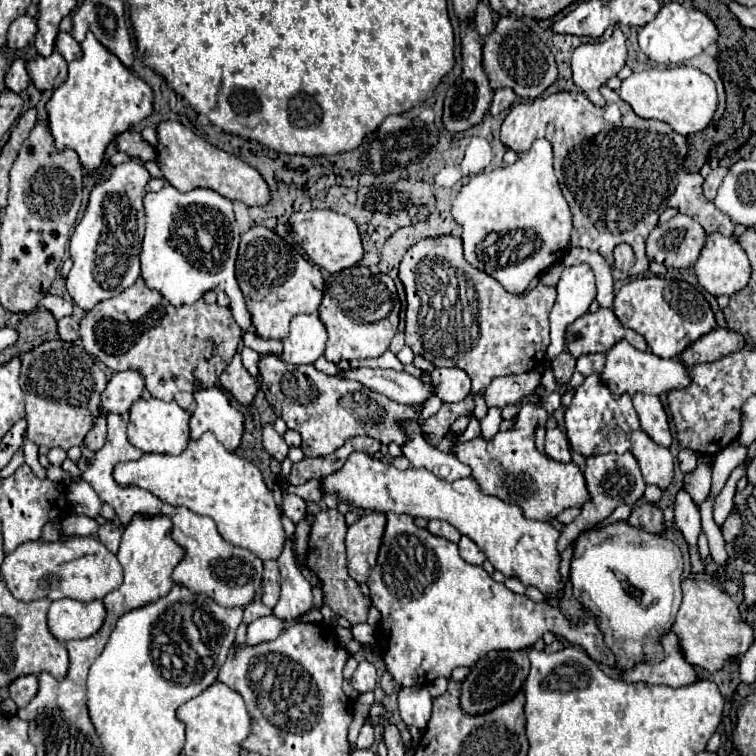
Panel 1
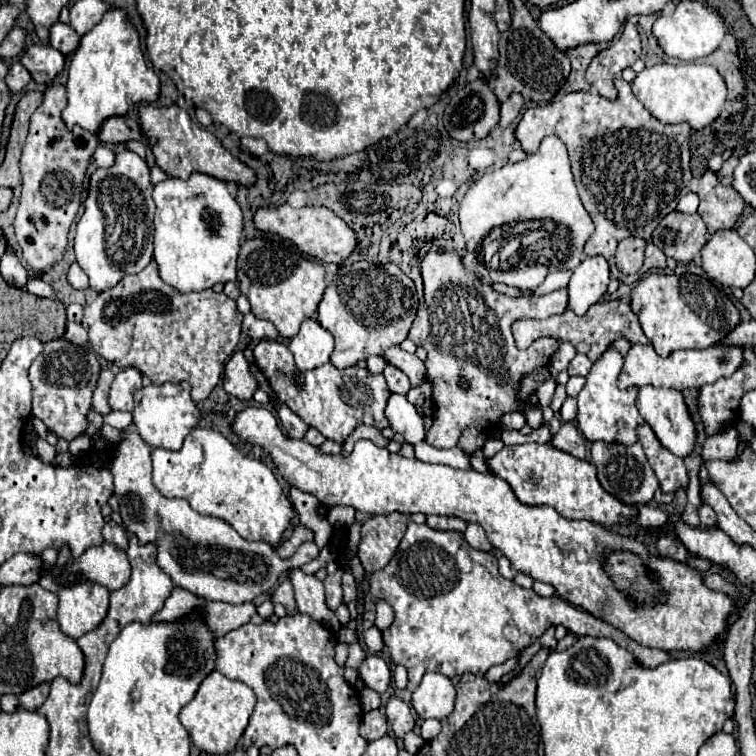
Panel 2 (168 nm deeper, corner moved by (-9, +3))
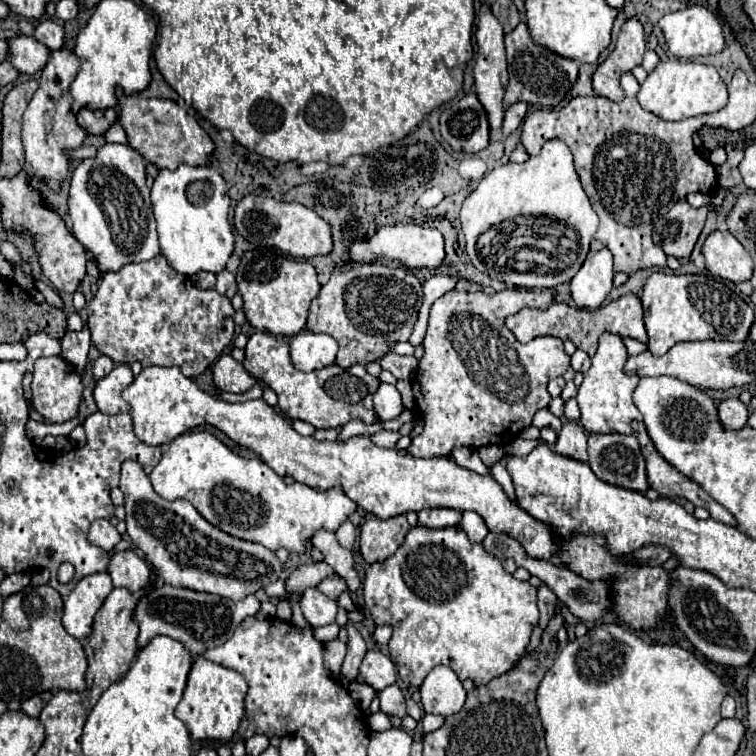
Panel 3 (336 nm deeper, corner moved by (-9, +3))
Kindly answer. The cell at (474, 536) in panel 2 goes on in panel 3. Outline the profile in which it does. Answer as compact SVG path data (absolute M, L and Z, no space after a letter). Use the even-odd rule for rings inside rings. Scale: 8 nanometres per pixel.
M465 511L465 513L463 513L461 529L467 533L469 541L473 541L473 543L483 543L485 535L489 533L483 517L477 515L477 513L473 513L473 511Z

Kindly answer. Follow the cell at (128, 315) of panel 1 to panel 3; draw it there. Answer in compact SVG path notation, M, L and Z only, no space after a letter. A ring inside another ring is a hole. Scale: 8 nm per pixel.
M157 255L145 263L129 263L117 273L103 275L95 297L87 305L87 311L91 343L113 363L131 365L133 361L139 361L143 367L179 367L183 375L191 379L203 375L235 337L235 309L231 307L231 301L225 295L219 295L215 289L197 289L189 277L175 273L163 255Z

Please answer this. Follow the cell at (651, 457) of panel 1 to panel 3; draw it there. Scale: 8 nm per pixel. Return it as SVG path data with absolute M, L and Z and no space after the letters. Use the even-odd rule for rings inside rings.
M637 423L637 439L641 445L641 453L645 457L647 463L647 477L649 477L649 485L659 491L659 495L675 499L675 497L685 497L687 501L691 501L695 507L707 507L711 517L715 521L721 521L725 525L737 525L735 517L717 501L713 501L703 489L701 485L697 485L695 481L691 481L689 477L685 477L679 469L675 469L671 463L667 463L659 451L655 449L653 441L647 435L647 429L643 423Z

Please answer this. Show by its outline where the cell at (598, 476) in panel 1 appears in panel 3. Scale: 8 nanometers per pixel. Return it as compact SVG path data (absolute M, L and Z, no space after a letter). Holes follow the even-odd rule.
M621 433L589 435L589 467L601 481L609 485L639 491L639 493L647 493L649 489L649 483L645 477L645 459L639 451L639 443L635 435L621 435Z

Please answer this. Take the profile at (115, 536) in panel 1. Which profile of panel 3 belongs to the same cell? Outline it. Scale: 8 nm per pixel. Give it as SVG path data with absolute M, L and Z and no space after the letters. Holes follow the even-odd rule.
M97 519L97 521L91 523L89 541L93 545L105 549L105 551L111 551L121 541L121 535L119 535L119 531L107 519Z

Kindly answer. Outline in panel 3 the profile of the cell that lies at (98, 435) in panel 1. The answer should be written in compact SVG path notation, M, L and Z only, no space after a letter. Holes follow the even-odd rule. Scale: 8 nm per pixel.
M101 355L97 361L95 361L95 365L93 365L93 377L95 377L95 381L99 381L101 377L107 377L111 371L113 371L113 361L109 359L109 357L105 357L105 355Z

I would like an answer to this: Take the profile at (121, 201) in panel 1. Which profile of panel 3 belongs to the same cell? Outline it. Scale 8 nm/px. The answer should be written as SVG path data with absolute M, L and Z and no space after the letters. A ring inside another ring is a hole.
M107 143L95 159L83 159L69 189L69 217L73 237L87 249L99 273L111 273L127 263L149 261L159 255L159 241L145 183L145 159L129 145Z

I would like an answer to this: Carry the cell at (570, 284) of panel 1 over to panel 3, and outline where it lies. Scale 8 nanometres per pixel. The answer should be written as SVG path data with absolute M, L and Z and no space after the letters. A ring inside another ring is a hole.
M609 249L589 253L583 267L569 281L571 297L579 309L597 309L613 285L613 259Z

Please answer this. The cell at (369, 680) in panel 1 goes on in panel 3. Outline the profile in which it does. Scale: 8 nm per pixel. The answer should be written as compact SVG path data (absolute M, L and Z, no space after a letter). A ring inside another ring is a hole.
M367 651L363 663L361 663L361 677L367 685L371 685L375 691L381 691L395 683L395 663L391 657L387 657L381 651Z

